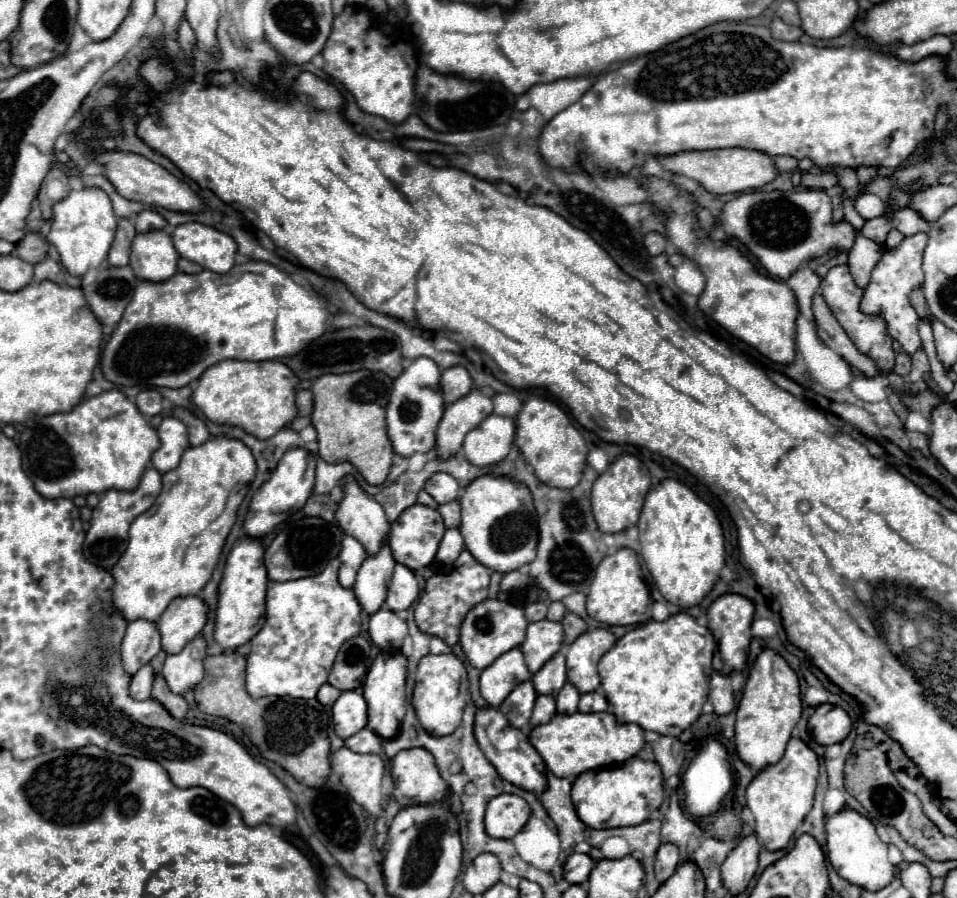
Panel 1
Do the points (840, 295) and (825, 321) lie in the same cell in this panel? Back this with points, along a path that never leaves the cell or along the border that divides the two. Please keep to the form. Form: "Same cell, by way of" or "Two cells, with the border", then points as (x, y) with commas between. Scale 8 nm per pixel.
Two cells, with the border (820, 292), (826, 304), (834, 313), (836, 320), (844, 328), (846, 334), (848, 334), (856, 347)

